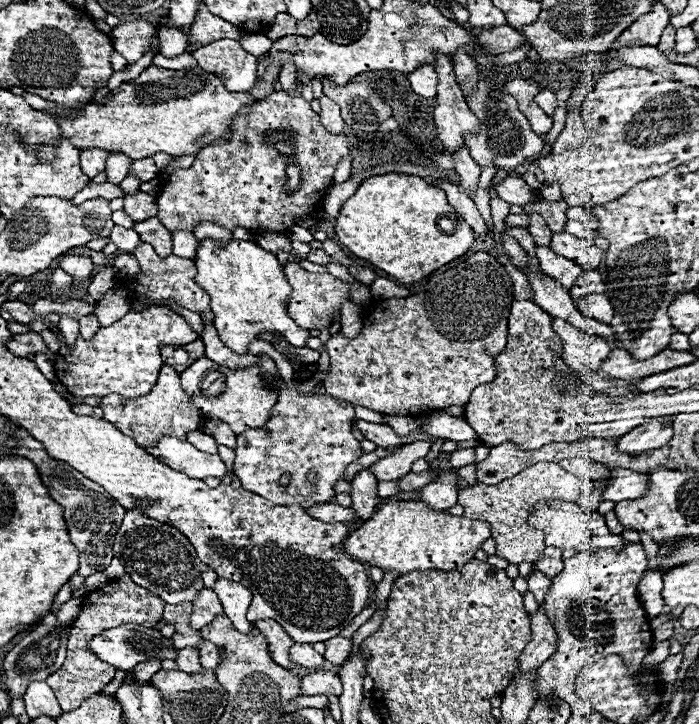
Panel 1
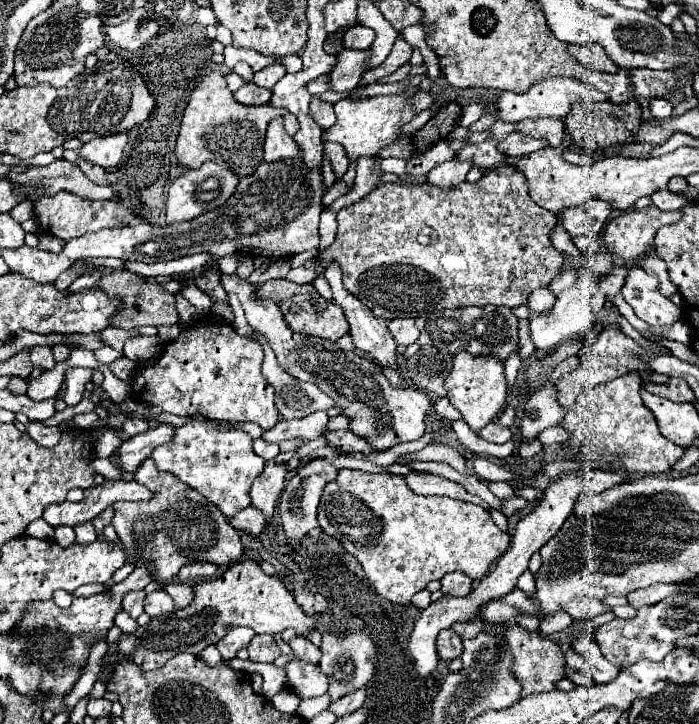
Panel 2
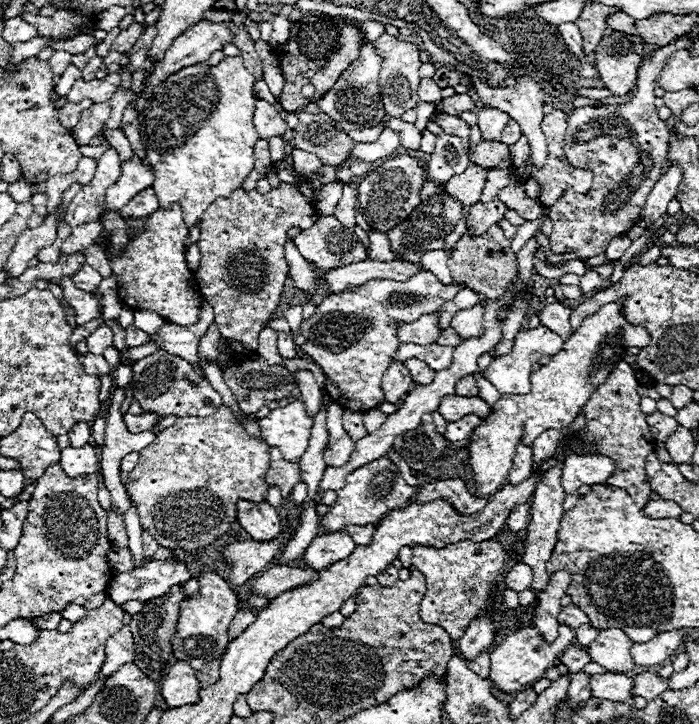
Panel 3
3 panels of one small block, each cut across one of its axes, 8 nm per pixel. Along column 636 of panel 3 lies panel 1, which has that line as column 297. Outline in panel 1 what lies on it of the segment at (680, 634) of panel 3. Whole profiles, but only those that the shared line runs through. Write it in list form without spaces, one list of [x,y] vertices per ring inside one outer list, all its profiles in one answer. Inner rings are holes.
[[[294,644],[294,646],[288,650],[288,654],[290,654],[290,660],[292,660],[294,664],[304,666],[304,668],[314,668],[314,670],[318,670],[318,668],[322,668],[322,664],[324,664],[324,656],[318,654],[310,644]]]

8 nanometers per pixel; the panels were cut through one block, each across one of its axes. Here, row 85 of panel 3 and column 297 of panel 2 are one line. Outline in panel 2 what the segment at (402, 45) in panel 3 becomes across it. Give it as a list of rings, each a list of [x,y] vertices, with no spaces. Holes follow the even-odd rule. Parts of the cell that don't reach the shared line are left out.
[[[262,344],[264,348],[264,364],[262,364],[262,376],[274,386],[276,394],[276,408],[282,414],[284,420],[292,418],[304,418],[318,410],[330,410],[332,398],[326,396],[316,384],[296,380],[288,376],[276,362],[276,356],[268,344]]]

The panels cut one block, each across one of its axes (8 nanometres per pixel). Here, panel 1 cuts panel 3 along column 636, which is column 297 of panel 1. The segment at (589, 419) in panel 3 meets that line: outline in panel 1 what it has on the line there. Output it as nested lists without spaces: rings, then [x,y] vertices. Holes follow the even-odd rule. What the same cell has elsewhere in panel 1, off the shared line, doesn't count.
[[[278,380],[278,394],[280,402],[272,408],[272,414],[264,426],[258,430],[248,430],[238,436],[238,446],[236,446],[236,462],[234,462],[234,476],[242,482],[244,490],[250,490],[254,494],[260,494],[262,498],[268,498],[280,506],[312,506],[316,502],[330,502],[334,496],[332,486],[342,480],[342,474],[348,464],[352,464],[356,458],[360,458],[364,452],[360,450],[360,442],[352,436],[350,420],[354,418],[352,406],[342,406],[338,398],[332,398],[328,394],[298,394],[298,386],[302,384],[300,380],[292,382],[282,382]],[[316,470],[316,484],[308,482],[308,472]],[[282,476],[288,476],[288,484],[280,486],[278,480]]]

